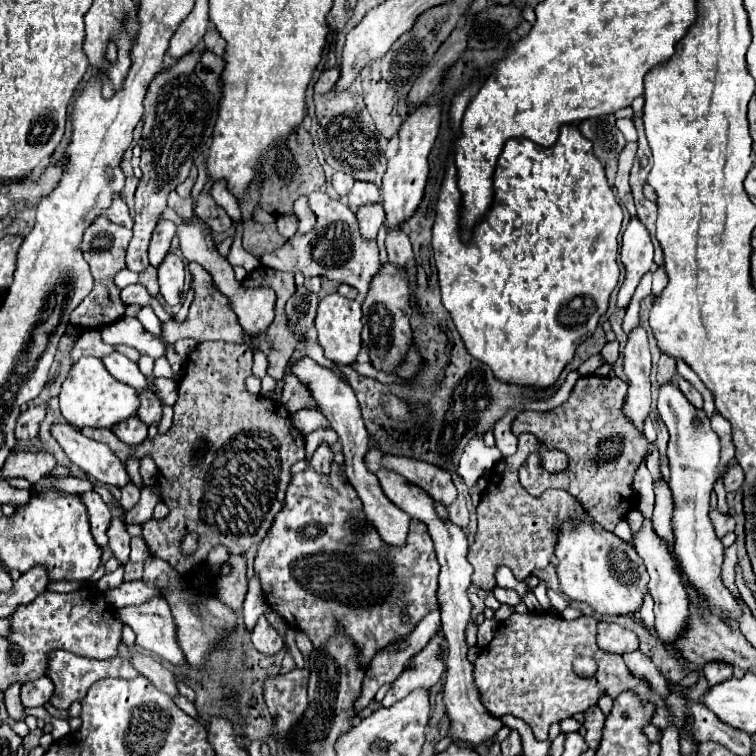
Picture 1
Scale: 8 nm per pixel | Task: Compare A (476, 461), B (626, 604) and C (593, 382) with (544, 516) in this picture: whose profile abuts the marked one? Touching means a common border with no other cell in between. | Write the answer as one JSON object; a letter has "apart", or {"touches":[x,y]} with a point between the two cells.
{"A":{"touches":[495,463]},"B":{"touches":[558,530]},"C":{"touches":[549,488]}}

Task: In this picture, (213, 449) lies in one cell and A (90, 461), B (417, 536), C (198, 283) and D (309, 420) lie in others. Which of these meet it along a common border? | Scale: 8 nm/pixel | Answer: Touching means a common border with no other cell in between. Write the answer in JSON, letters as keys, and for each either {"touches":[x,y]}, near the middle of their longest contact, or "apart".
{"A":{"touches":[105,445]},"B":{"touches":[279,512]},"C":{"touches":[219,339]},"D":{"touches":[296,427]}}

